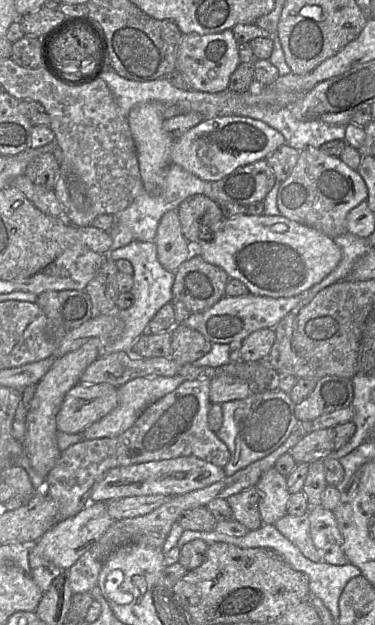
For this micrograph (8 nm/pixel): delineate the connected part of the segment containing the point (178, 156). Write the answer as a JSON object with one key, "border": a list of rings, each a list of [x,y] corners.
{"border":[[[232,115],[205,118],[175,139],[171,161],[198,178],[213,182],[238,167],[266,159],[284,144],[284,136],[279,131],[257,119]]]}

